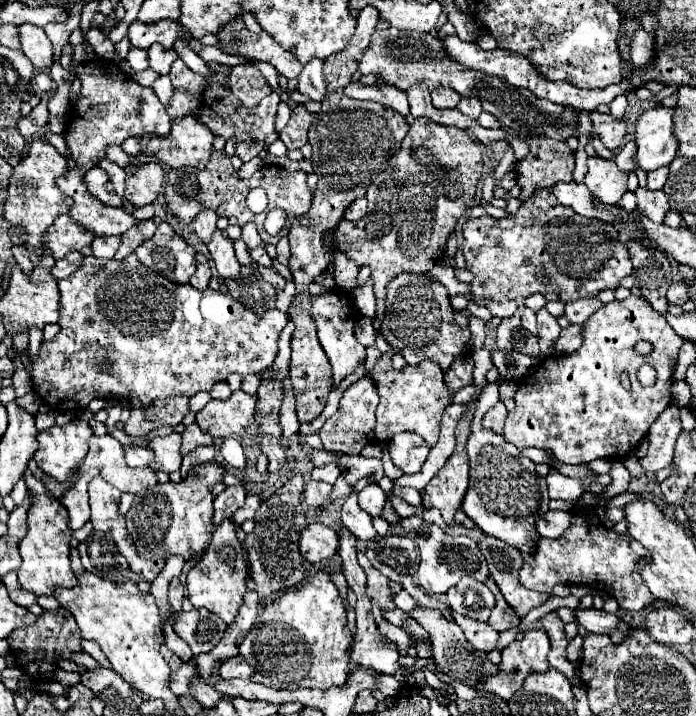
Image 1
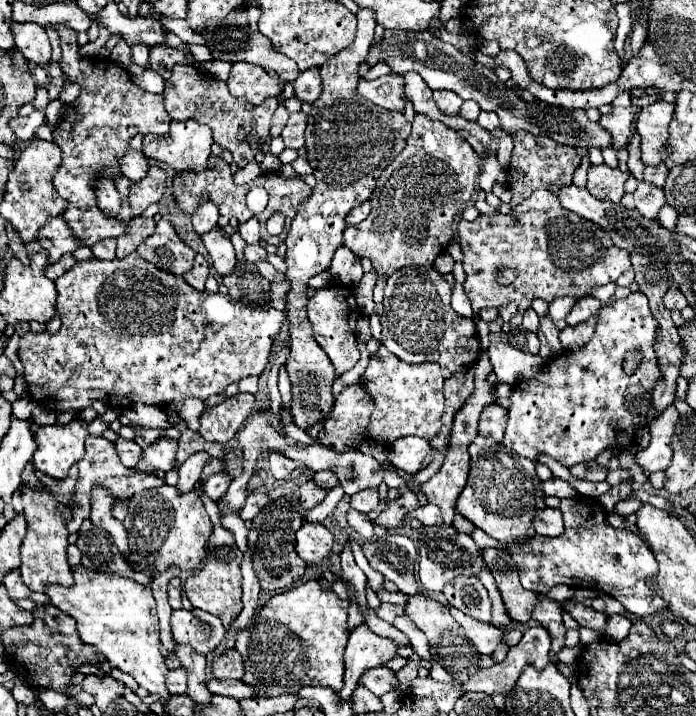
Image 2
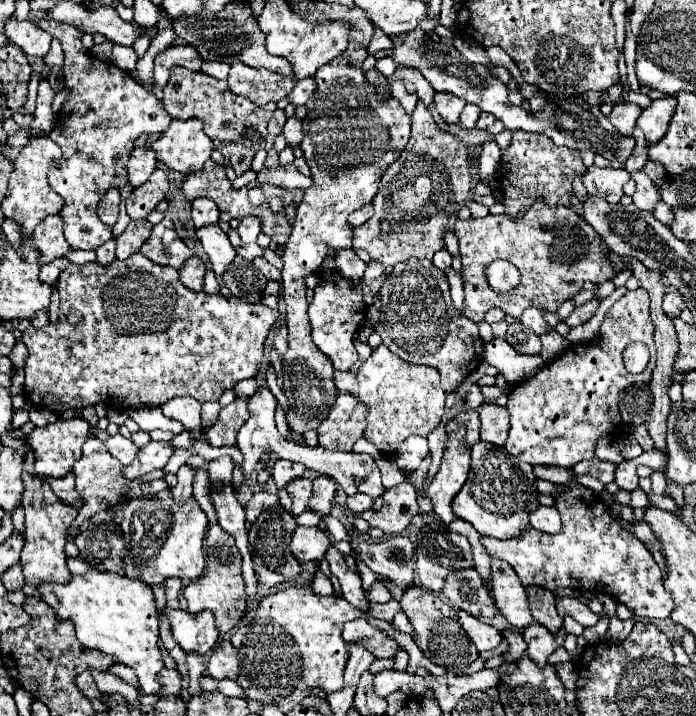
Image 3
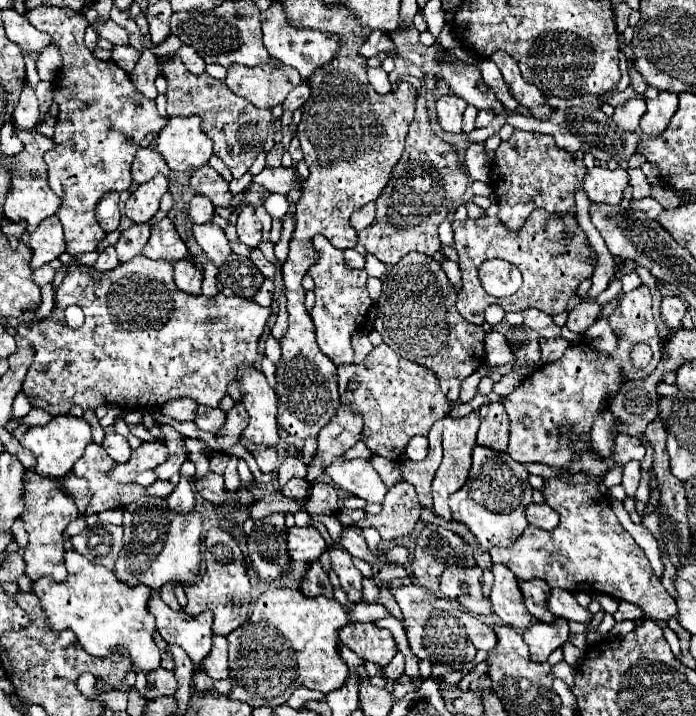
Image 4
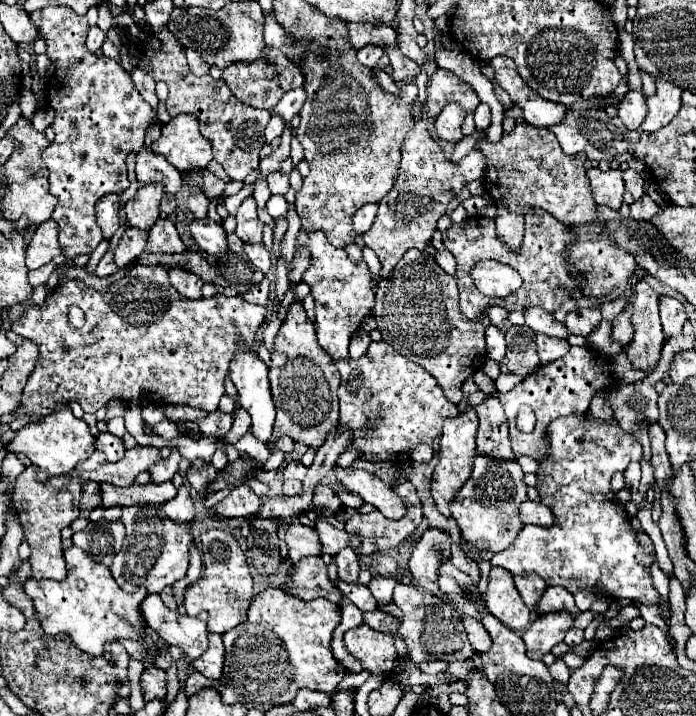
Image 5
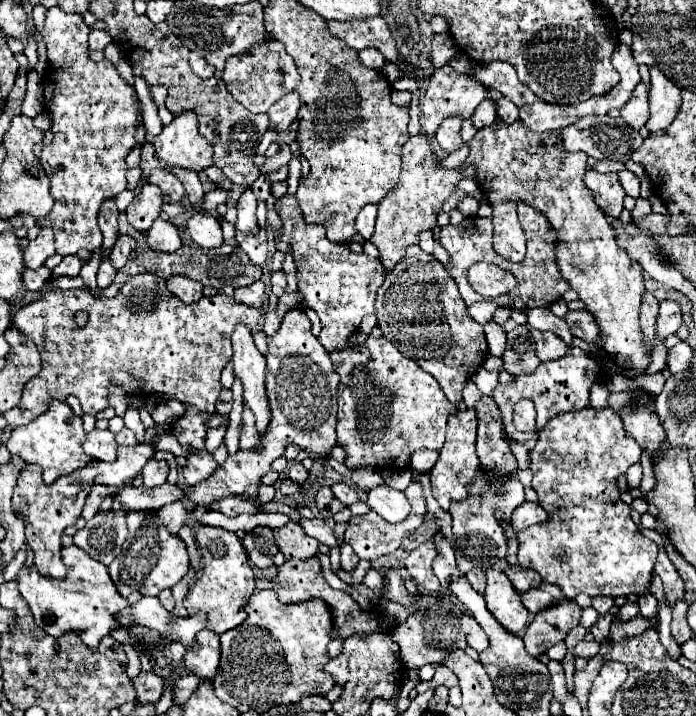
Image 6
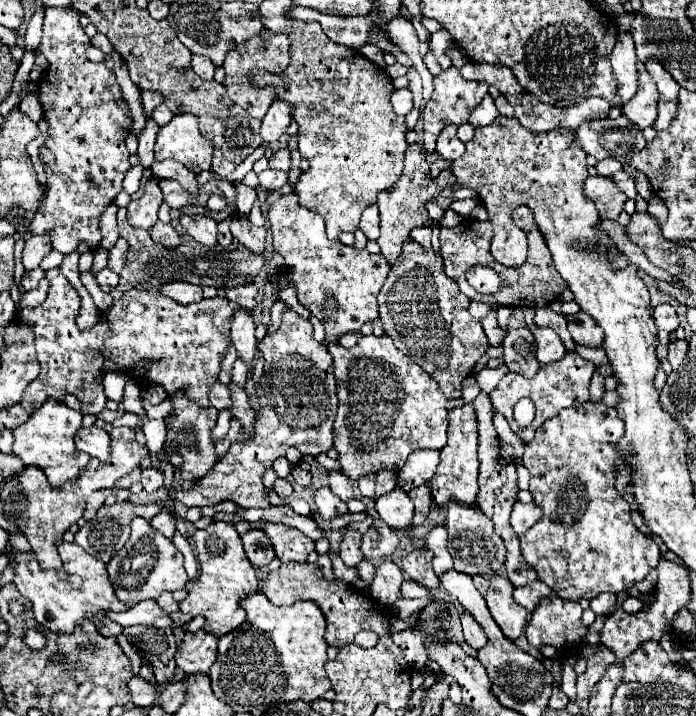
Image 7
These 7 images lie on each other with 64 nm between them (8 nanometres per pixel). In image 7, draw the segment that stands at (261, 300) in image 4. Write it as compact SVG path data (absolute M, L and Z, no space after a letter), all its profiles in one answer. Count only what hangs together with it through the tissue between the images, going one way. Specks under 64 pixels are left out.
M246 284L246 286L234 286L230 290L226 290L226 296L236 302L242 304L246 310L256 308L258 304L258 296L260 296L260 288L258 284Z

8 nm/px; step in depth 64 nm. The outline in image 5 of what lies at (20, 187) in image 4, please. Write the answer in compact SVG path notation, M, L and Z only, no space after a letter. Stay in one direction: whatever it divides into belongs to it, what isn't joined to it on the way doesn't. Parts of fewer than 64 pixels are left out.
M18 120L8 134L12 138L16 138L20 142L20 148L10 156L10 160L4 166L4 196L2 196L2 214L6 220L20 220L20 216L26 216L30 220L30 224L42 224L44 220L50 218L50 214L54 212L58 200L56 196L50 194L48 190L48 168L42 162L42 150L50 146L50 142L46 140L46 136L38 130L32 128L32 124Z

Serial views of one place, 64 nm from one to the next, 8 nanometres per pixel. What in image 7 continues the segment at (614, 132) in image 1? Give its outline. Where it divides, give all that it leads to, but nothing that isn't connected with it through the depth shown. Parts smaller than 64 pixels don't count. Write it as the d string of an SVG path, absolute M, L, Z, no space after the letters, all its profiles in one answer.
M644 72L638 80L638 92L636 96L622 106L622 114L628 116L640 130L652 126L652 120L656 118L656 84L652 84L652 78Z

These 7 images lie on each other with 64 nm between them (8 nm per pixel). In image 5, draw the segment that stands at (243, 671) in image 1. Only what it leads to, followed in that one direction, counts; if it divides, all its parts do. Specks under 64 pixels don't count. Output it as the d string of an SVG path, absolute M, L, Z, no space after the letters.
M210 634L210 648L204 652L200 660L194 660L192 666L202 672L206 678L222 678L222 668L224 668L224 642L220 634Z

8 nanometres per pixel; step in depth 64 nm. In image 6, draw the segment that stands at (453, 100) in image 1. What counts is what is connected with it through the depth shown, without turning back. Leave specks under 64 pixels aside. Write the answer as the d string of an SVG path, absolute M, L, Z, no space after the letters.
M448 116L448 118L444 118L444 122L440 124L440 128L436 130L436 140L438 140L438 144L440 144L446 152L454 152L456 148L462 146L460 124L462 124L462 118L458 118L458 116Z

